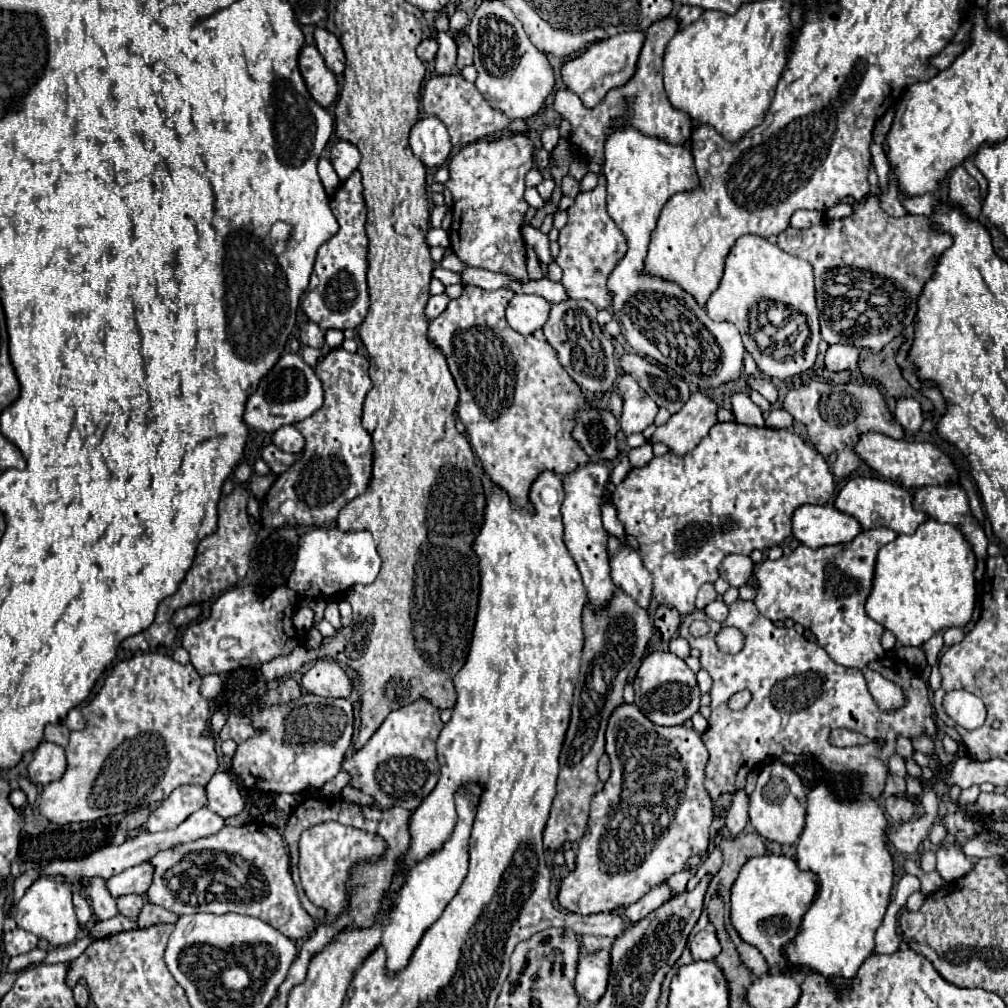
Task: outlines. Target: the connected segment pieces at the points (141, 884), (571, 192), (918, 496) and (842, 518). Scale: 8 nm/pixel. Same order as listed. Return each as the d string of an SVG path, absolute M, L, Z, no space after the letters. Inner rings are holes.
M144 861L140 865L134 865L132 869L124 869L124 873L108 879L108 889L112 897L138 893L144 895L148 891L148 885L152 883L152 863Z
M569 175L562 179L561 190L563 195L575 198L580 193L580 182Z
M944 485L944 487L920 487L912 495L912 505L916 511L926 513L928 517L940 523L956 525L966 539L970 541L976 557L986 559L988 553L988 539L982 527L970 513L968 497L962 493L960 485Z
M800 505L792 515L792 535L806 547L818 549L852 541L862 531L860 523L830 505Z

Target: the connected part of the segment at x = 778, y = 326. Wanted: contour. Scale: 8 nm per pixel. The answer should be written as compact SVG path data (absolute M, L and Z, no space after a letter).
M744 235L734 243L730 253L726 255L720 287L706 301L706 311L714 321L730 321L738 327L746 351L752 355L758 369L766 377L786 379L810 369L816 361L820 325L814 301L812 265L800 257L784 253L776 243L770 243L764 237Z

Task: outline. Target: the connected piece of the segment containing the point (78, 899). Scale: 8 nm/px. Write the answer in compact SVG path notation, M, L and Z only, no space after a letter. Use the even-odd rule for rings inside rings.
M74 893L74 909L76 909L76 915L78 915L78 921L80 925L86 925L90 919L92 919L92 907L90 907L90 901L82 895L82 893Z

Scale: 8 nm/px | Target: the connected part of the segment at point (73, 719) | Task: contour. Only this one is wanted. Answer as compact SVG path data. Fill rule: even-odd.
M78 707L68 713L68 717L64 719L64 725L66 725L70 731L80 731L80 729L86 727L86 725L84 725L84 719L82 719L82 713L80 713Z

